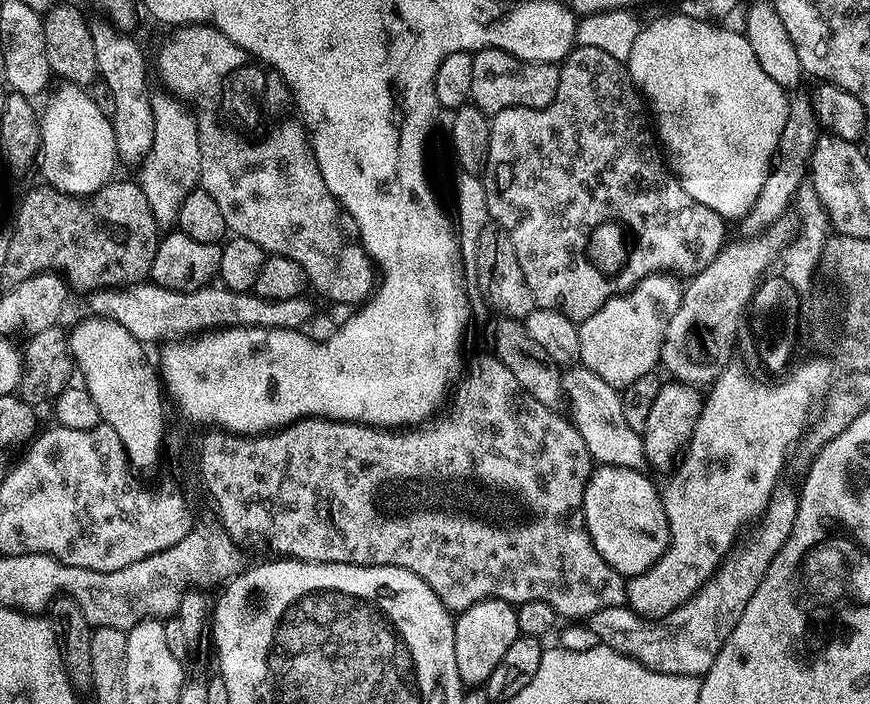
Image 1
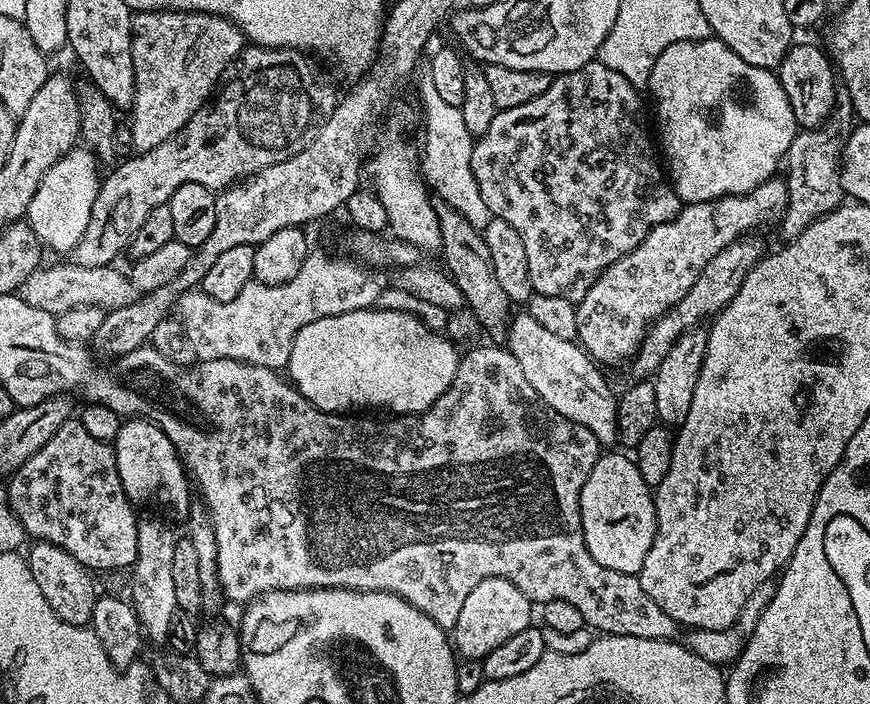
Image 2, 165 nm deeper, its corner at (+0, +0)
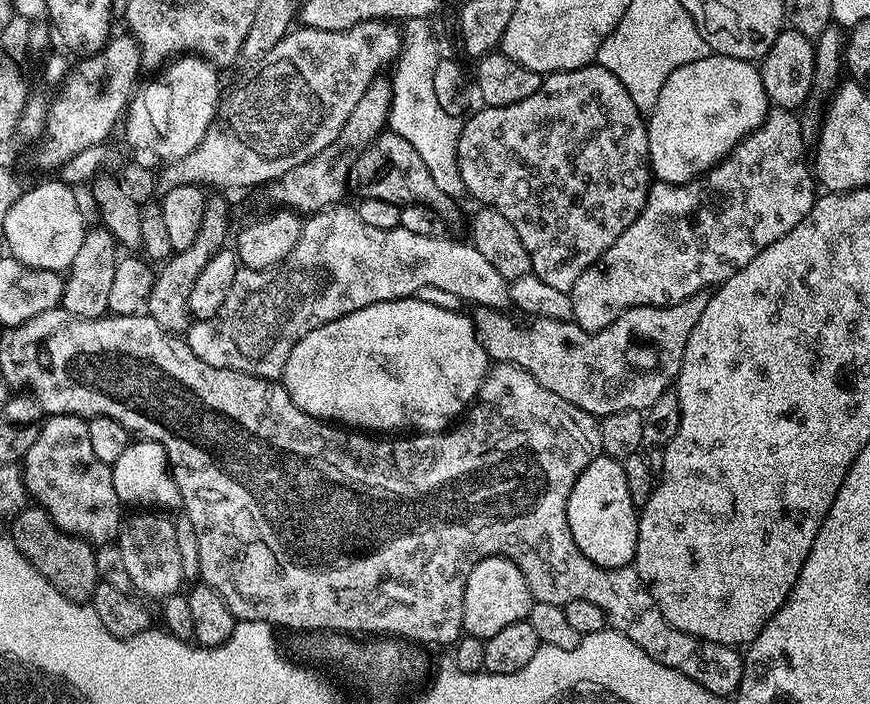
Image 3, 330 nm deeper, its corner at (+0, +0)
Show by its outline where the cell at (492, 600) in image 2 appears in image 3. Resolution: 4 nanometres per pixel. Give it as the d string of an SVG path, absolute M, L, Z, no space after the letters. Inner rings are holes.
M486 556L470 570L464 583L460 622L467 635L486 641L498 634L498 630L519 620L528 619L533 603L530 590L526 586L526 578L522 578L522 570L518 570L518 566L514 566L514 562L504 556Z

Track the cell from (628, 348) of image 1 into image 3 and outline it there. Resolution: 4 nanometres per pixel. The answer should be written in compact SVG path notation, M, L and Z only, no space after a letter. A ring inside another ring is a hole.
M773 107L760 127L734 145L727 157L703 176L685 184L653 183L638 218L574 282L570 295L575 324L587 332L597 332L610 326L627 308L665 308L703 293L738 274L763 248L794 230L810 214L818 195L818 184L809 167L809 157L804 157L800 132L802 120L795 111Z

